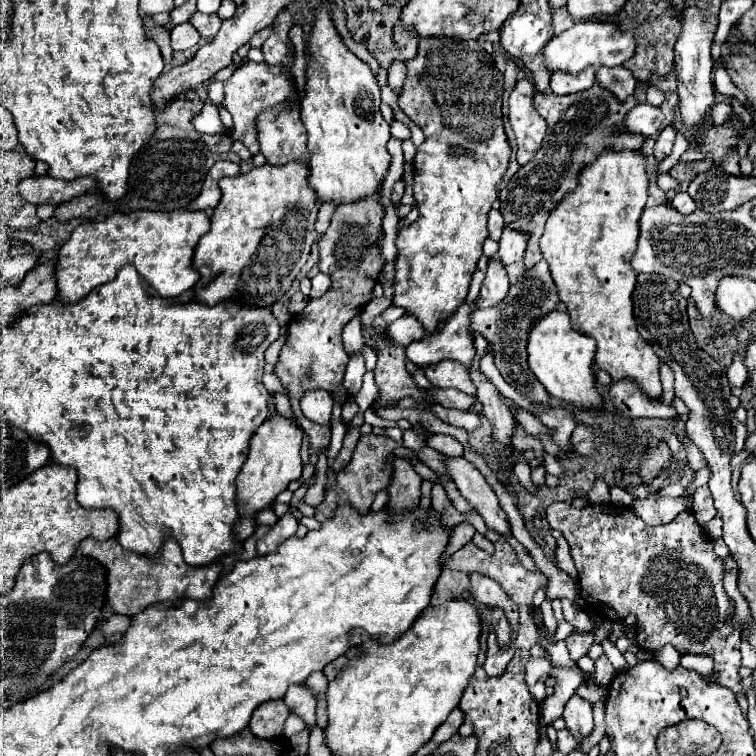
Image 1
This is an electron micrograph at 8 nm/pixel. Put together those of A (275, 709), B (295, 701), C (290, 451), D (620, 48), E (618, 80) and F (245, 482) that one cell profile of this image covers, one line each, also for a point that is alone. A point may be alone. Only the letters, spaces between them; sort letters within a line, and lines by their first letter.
A
B
C F
D
E

